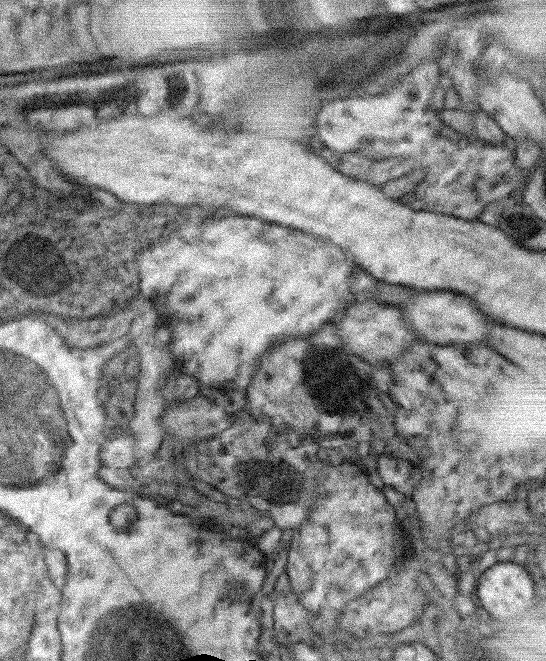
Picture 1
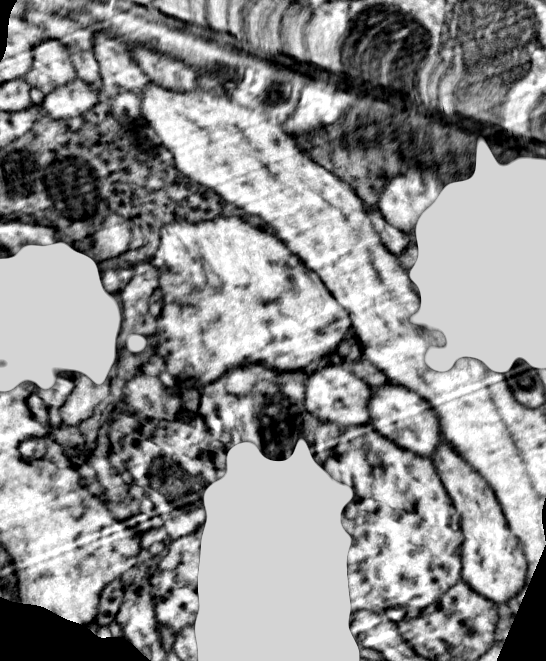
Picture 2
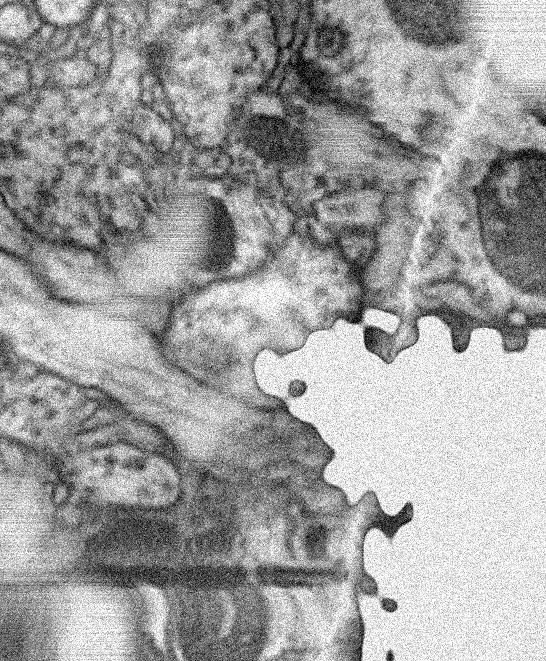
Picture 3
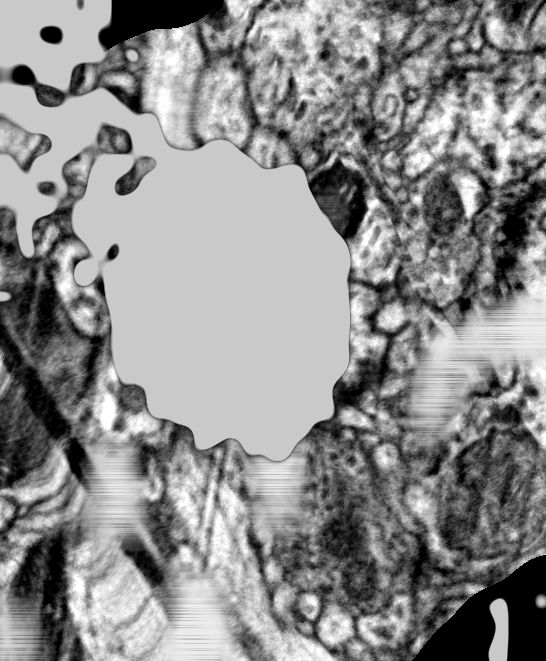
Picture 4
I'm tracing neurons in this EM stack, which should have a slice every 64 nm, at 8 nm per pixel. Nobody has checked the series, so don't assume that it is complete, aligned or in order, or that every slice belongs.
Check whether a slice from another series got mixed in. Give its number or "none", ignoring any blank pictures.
none

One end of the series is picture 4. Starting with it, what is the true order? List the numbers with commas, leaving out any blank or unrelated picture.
4, 3, 1, 2

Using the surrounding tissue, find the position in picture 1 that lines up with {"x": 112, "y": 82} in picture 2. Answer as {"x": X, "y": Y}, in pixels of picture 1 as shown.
{"x": 23, "y": 154}

